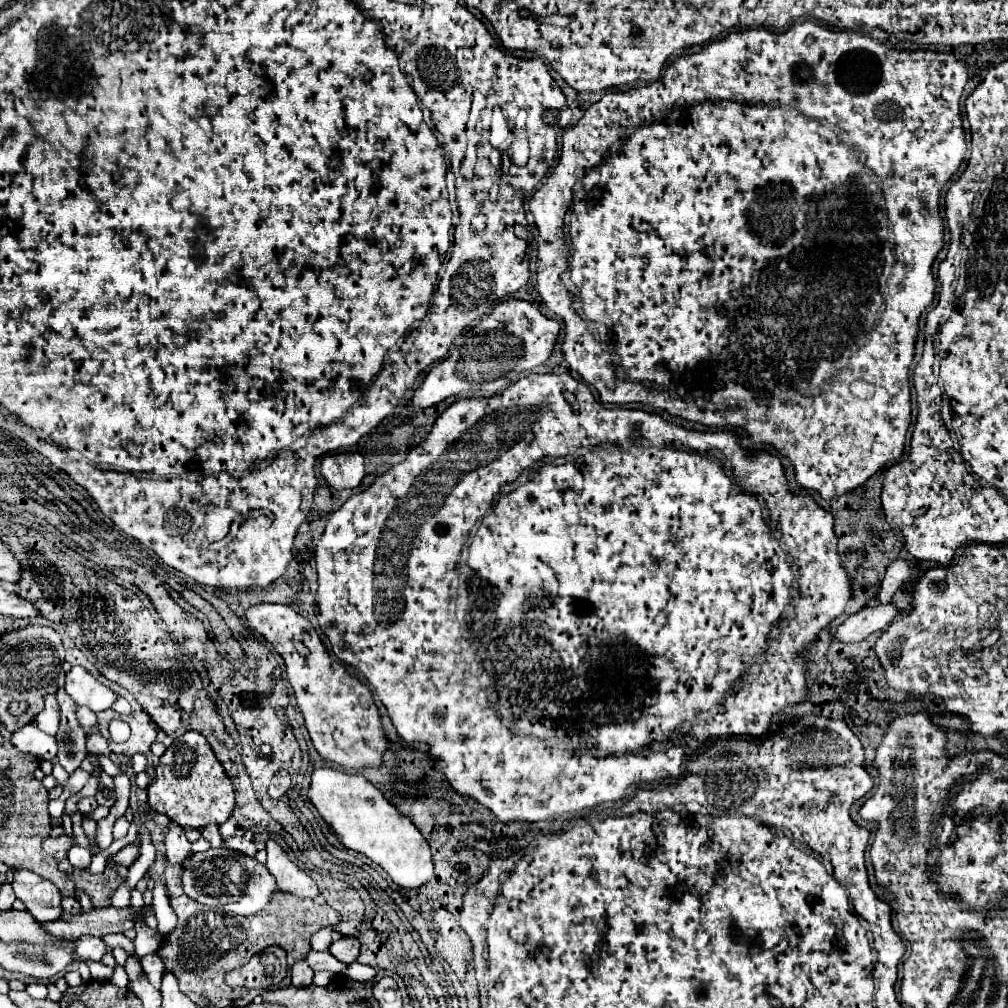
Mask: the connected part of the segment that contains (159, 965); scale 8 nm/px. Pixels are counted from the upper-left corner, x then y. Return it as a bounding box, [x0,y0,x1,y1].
[140,953,164,989]

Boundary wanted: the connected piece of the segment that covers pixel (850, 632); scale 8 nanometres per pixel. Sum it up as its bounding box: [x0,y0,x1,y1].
[836,605,898,643]

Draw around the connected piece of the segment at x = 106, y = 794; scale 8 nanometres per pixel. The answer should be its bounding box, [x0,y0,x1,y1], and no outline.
[96,771,116,807]

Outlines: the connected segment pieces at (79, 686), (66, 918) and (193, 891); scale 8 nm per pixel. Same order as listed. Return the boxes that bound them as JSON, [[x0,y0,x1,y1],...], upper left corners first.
[[66,667,116,711],[44,905,152,939],[182,849,278,915]]

